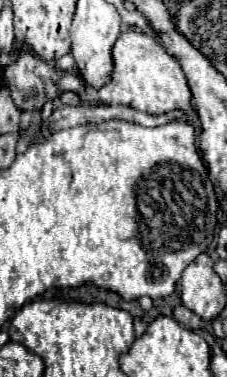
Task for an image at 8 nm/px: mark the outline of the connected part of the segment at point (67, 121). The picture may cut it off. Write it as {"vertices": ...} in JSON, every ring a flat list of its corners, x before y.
{"vertices":[[56,106,56,110,52,112,50,120,46,122,46,126,50,130,62,130,62,128,72,128,72,126,80,126,80,124,98,124,98,122,106,122,106,120,126,120,126,122,134,122,140,126,162,126,168,122,174,122,178,118,182,118,186,112,184,110,172,110,160,116,150,116,144,112,138,112,134,108,128,106]]}

